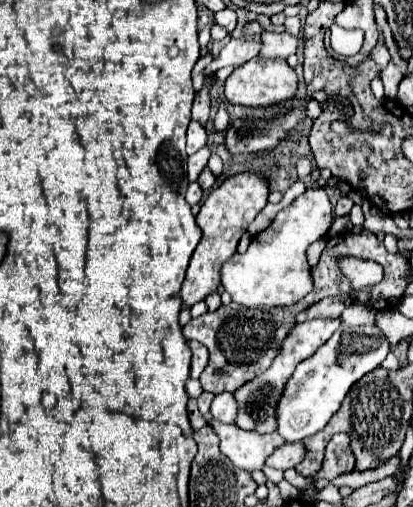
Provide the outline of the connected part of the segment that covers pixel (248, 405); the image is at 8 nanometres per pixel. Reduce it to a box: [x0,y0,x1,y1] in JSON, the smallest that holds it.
[234,320,340,434]

